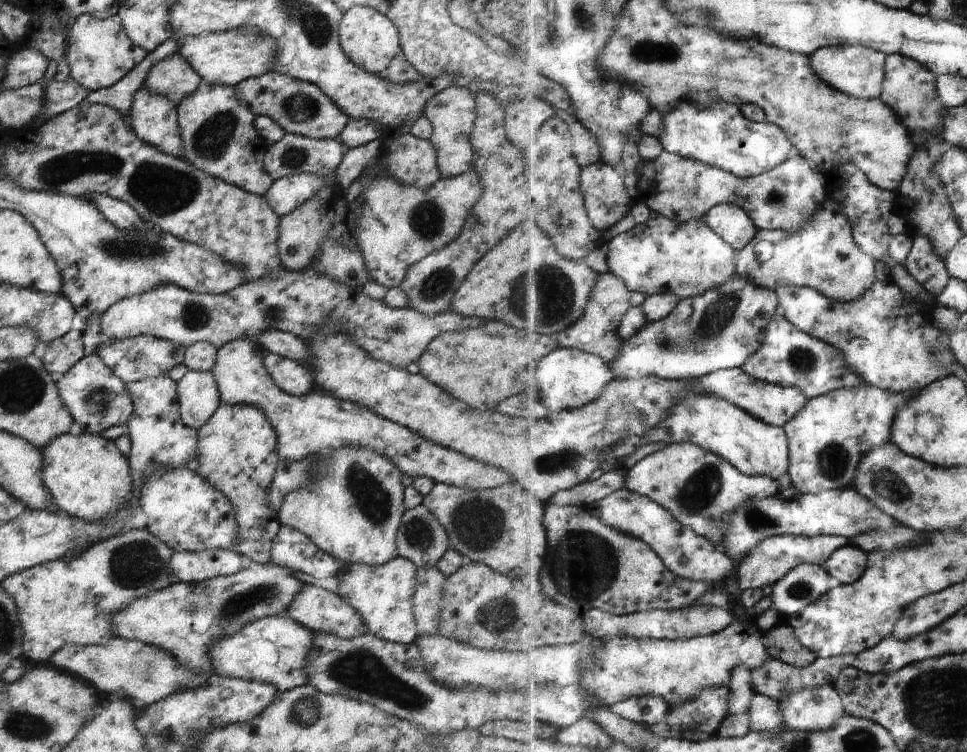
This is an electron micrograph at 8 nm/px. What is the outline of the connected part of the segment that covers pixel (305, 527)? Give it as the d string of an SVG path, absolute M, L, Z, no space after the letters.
M343 447L336 450L326 450L319 456L319 460L309 464L315 473L319 474L319 478L313 481L308 487L299 489L298 491L288 494L283 501L280 511L277 513L277 520L281 525L302 532L308 539L311 539L317 548L332 556L338 562L344 562L345 566L354 564L364 564L367 566L383 566L398 557L396 536L401 524L402 516L407 510L403 504L404 486L401 484L402 474L396 469L396 466L387 460L383 455L371 452L363 447Z

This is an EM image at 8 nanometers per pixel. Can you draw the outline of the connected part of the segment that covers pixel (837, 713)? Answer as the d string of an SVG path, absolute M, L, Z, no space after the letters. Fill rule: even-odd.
M832 685L792 691L781 700L780 707L788 728L804 731L832 729L848 715L838 690Z

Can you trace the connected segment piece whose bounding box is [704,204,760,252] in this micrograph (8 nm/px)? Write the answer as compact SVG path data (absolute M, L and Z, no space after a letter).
M732 204L716 206L704 220L712 230L731 243L738 252L746 249L760 230L748 213L740 206Z

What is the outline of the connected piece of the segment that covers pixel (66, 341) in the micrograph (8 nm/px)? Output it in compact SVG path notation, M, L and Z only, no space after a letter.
M73 329L48 345L39 343L33 354L44 364L53 377L59 377L72 369L83 357L83 332Z

